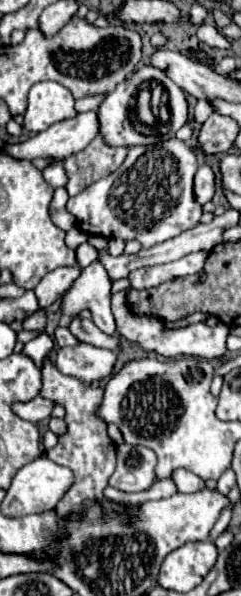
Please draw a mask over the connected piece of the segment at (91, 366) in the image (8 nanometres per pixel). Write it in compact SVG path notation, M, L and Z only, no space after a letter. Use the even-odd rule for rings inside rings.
M79 343L75 347L61 347L55 357L55 365L63 375L71 375L83 383L95 383L113 373L117 353Z

